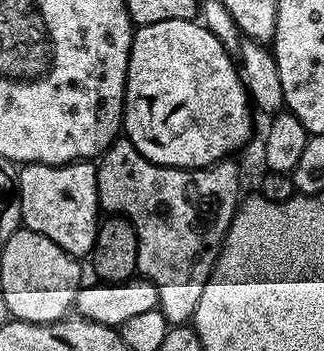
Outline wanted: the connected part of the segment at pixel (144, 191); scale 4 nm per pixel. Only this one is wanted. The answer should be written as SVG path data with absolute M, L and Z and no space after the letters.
M127 137L117 138L116 142L109 145L107 151L99 156L98 166L96 168L96 180L98 181L98 197L100 198L101 212L111 213L116 217L127 217L128 220L131 221L132 227L136 231L136 240L138 241L136 266L139 274L143 276L143 278L150 280L158 289L158 293L160 294L160 305L158 309L164 314L169 325L184 325L191 320L192 314L198 309L198 300L202 297L202 289L206 289L209 277L213 271L216 270L220 252L226 242L228 228L232 226L232 219L235 217L238 204L241 202L240 167L238 164L232 162L233 161L221 161L213 166L199 169L163 167L154 161L150 161L146 157L142 157L142 153L138 153L138 149L134 149L134 145Z

